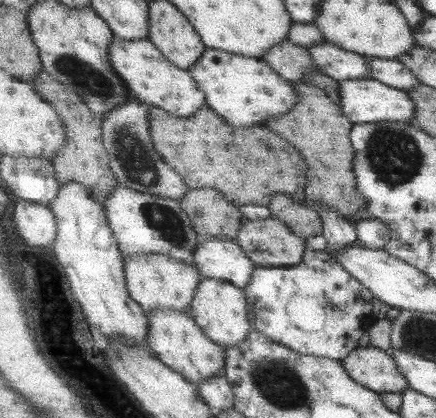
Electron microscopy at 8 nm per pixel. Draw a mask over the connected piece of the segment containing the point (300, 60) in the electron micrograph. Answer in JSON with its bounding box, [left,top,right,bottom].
[263,39,318,81]

